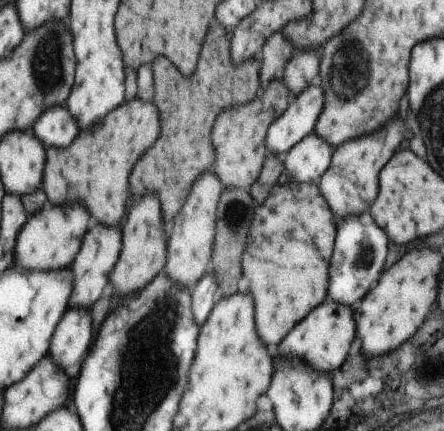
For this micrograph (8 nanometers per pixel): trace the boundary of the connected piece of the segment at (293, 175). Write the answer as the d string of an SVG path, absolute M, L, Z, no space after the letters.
M312 131L282 156L288 182L316 182L329 167L332 146Z

